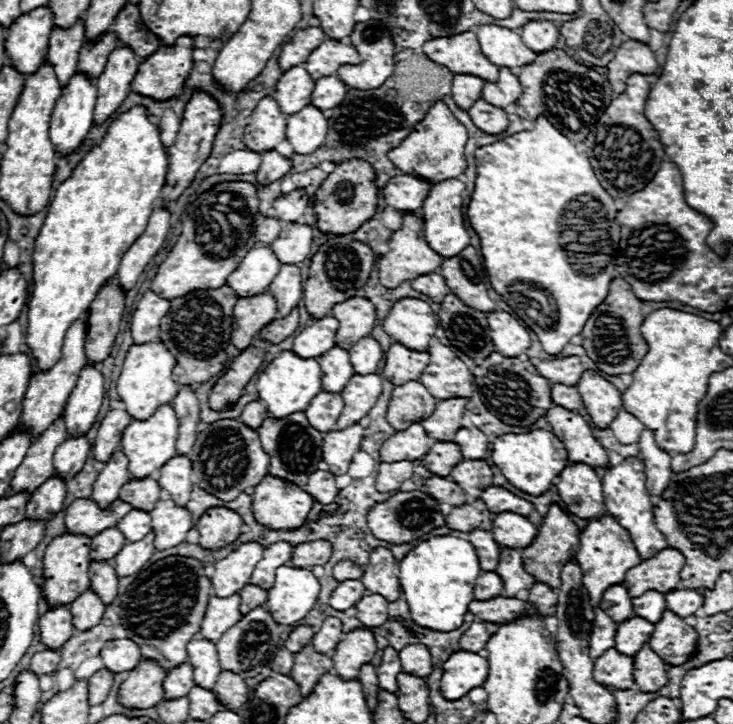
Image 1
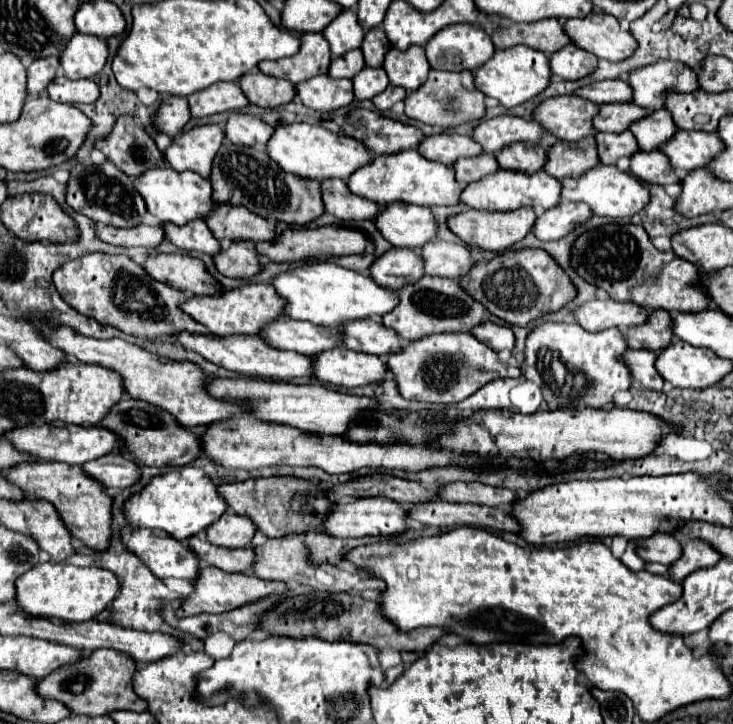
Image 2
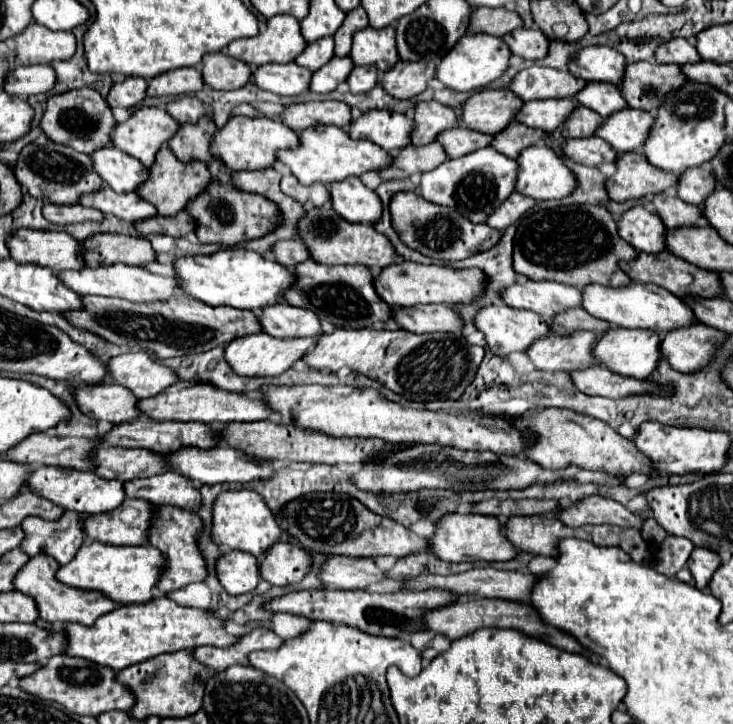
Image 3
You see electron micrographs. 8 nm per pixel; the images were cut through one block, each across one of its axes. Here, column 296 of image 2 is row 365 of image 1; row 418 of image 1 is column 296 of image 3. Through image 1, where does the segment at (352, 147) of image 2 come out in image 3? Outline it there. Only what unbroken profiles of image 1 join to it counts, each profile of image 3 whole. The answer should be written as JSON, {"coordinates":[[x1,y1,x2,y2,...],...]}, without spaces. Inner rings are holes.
{"coordinates":[[232,116,222,128,214,132,214,138,210,142,210,152,214,158,218,158,222,164,226,164,232,170,258,170,258,168,268,168,276,162,276,150,296,148,296,146,298,146,298,134,286,128,286,124,282,124,280,120]]}

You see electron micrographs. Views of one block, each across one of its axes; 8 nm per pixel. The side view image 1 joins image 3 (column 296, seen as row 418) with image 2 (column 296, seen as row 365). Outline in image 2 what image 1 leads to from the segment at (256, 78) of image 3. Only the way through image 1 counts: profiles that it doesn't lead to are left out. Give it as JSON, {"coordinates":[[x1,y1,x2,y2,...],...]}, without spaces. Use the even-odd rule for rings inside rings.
{"coordinates":[[316,76,296,86,304,106,320,112,334,112,354,102,352,80,334,80,330,76]]}

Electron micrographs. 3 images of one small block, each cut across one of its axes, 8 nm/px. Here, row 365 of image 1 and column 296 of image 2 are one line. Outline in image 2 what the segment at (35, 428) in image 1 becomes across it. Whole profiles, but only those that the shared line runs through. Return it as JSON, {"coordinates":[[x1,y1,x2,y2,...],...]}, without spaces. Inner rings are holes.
{"coordinates":[[304,34,302,36,302,46,296,56,282,58,282,60,266,60,260,62,258,68,274,78,286,78,294,86,314,78,318,74,328,74,332,62,330,54,330,44,326,42,324,34]]}

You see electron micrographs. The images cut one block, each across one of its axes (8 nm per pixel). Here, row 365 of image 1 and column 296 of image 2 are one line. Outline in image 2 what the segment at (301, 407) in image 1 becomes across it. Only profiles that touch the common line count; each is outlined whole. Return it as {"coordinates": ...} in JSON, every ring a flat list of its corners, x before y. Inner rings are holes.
{"coordinates":[[332,262,304,264,300,268,276,276,272,284,276,292,288,300,286,316,332,328,362,318,382,320,384,314,398,306,398,294,394,290,378,286,378,282,374,282,374,278,370,278,368,274,358,274]]}

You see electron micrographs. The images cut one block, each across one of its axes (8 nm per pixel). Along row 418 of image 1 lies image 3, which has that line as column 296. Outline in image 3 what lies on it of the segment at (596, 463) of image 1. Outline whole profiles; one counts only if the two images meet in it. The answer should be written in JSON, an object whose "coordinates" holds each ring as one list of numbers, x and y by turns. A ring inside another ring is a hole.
{"coordinates":[[276,542,260,562,260,574,274,586,288,586,298,584,310,572,312,556,290,544,290,542]]}

